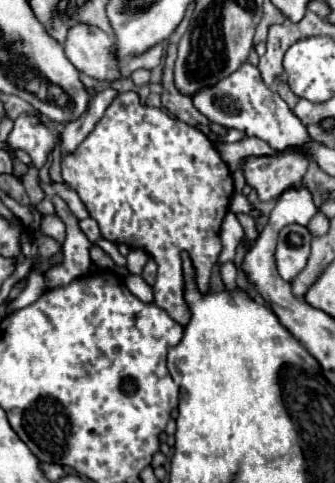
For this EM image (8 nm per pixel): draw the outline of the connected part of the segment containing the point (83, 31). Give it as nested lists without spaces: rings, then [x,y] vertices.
[[[78,24],[70,28],[64,52],[80,72],[96,80],[114,82],[120,78],[118,56],[114,56],[114,38],[96,26]]]

